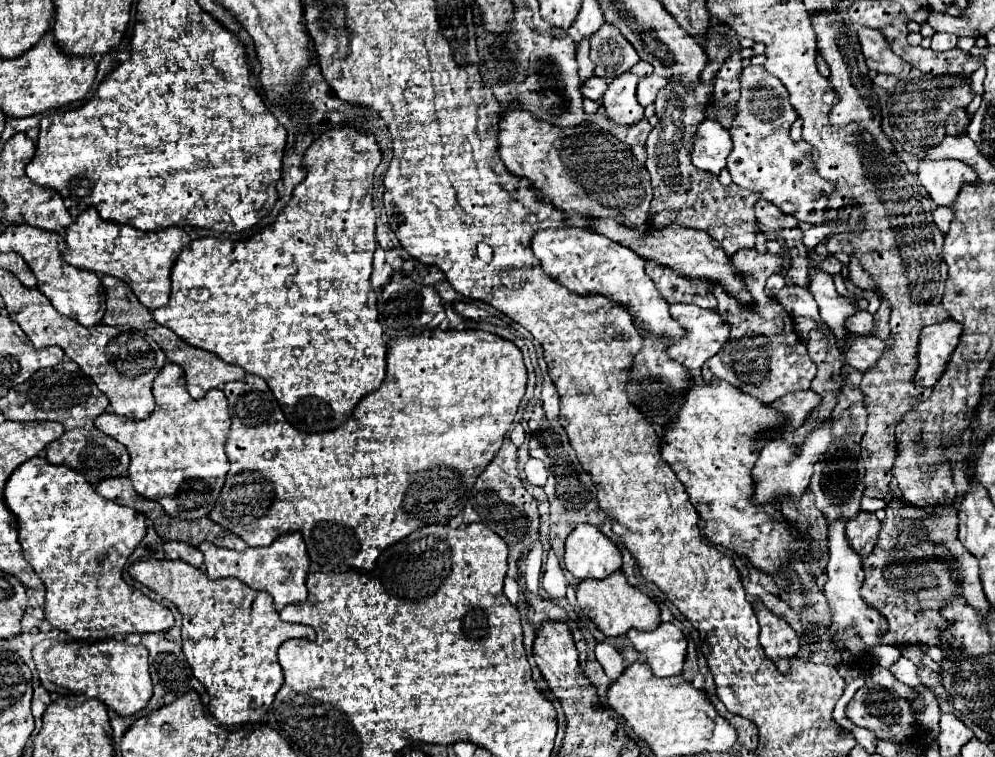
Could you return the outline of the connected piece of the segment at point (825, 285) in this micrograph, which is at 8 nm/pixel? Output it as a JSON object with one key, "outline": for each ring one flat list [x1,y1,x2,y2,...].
{"outline":[[811,269,811,285,809,285,809,291,817,299,817,305,819,305,819,311,821,311,821,319,837,335,837,341,845,339,845,335,849,335,845,323,847,323,847,319,851,315,855,315,857,305,851,299,841,297,835,291,833,277,831,275,821,273,817,269]]}

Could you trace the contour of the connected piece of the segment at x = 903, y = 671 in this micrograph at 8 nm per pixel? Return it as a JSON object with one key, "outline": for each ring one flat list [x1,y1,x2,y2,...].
{"outline":[[899,657,899,659,889,667,889,671,893,673,893,677,895,677,897,681,901,681,901,683,905,683,905,685,911,685,911,687,919,685,917,667,915,667,909,659,905,659,905,657]]}

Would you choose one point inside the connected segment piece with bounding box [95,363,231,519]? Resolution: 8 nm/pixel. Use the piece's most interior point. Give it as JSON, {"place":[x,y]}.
{"place":[178,458]}

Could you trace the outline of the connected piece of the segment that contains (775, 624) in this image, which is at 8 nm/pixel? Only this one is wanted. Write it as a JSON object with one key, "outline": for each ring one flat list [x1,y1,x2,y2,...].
{"outline":[[757,603,757,619,761,625,761,647,765,655,769,655,781,673,789,671,789,659,799,653,799,637,797,633,771,611,767,611,761,603]]}

